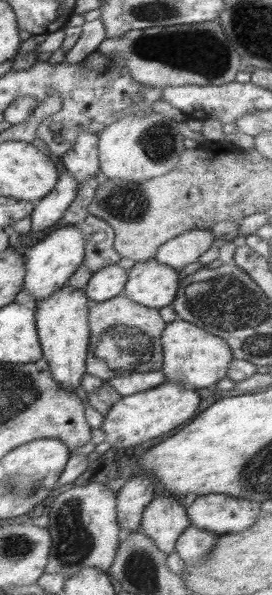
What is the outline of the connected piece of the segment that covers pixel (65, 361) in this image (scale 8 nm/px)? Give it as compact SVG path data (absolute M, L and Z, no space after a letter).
M66 283L44 299L31 304L35 312L35 326L43 358L48 362L53 378L68 391L74 391L84 375L84 359L89 344L89 302L82 289Z

